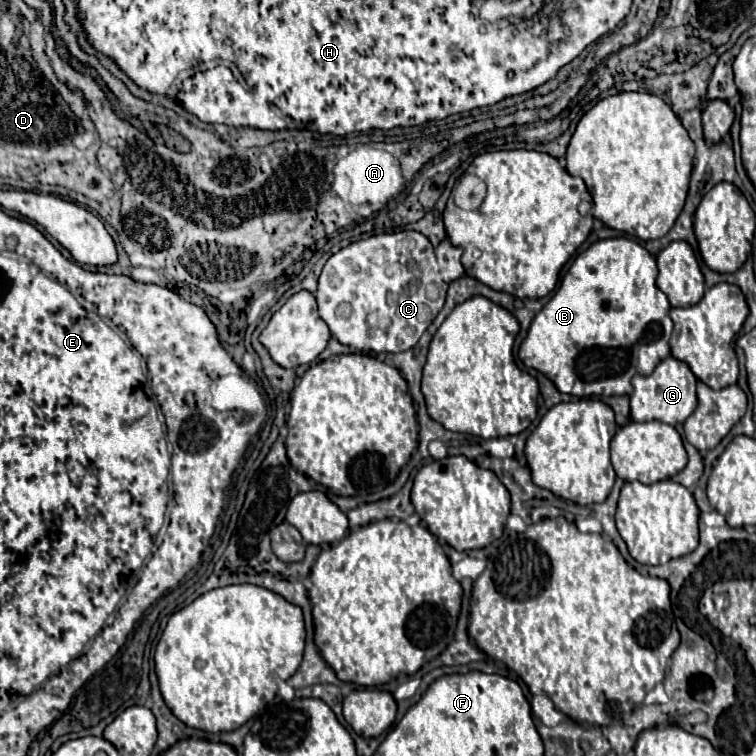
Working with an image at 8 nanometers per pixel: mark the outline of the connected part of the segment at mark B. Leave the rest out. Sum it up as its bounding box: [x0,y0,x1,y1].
[519,238,673,396]

